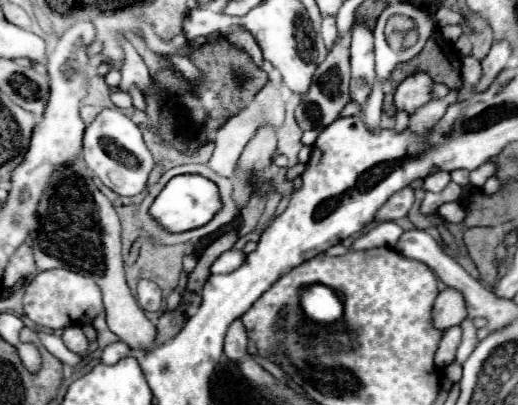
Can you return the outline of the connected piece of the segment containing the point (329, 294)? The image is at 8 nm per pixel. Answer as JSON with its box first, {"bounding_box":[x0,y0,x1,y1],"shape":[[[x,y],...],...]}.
{"bounding_box":[301,285,343,323],"shape":[[[311,285],[301,291],[301,307],[305,315],[315,323],[335,323],[343,315],[343,303],[339,295],[327,285]]]}

